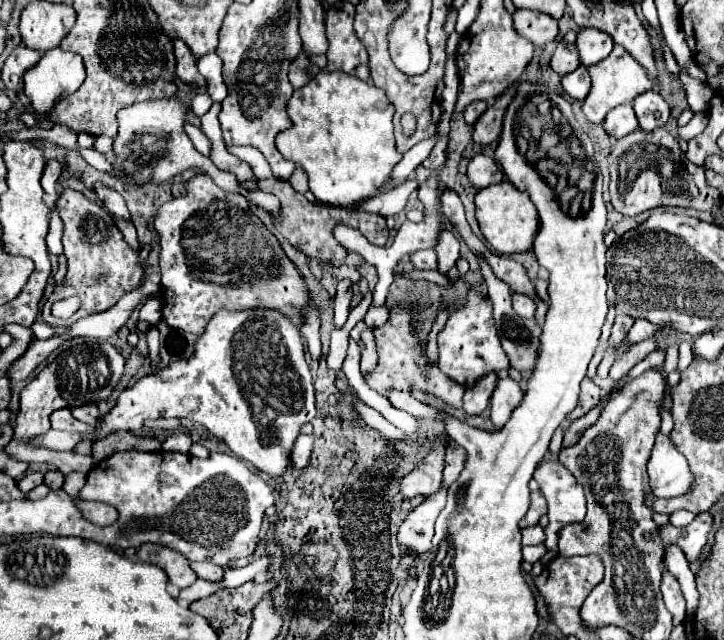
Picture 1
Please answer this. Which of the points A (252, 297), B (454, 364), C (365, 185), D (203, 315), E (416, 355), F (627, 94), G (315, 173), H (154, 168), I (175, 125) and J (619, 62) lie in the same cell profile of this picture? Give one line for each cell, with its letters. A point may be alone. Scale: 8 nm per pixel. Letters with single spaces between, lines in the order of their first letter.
A D
B
C G
E
F J
H I

